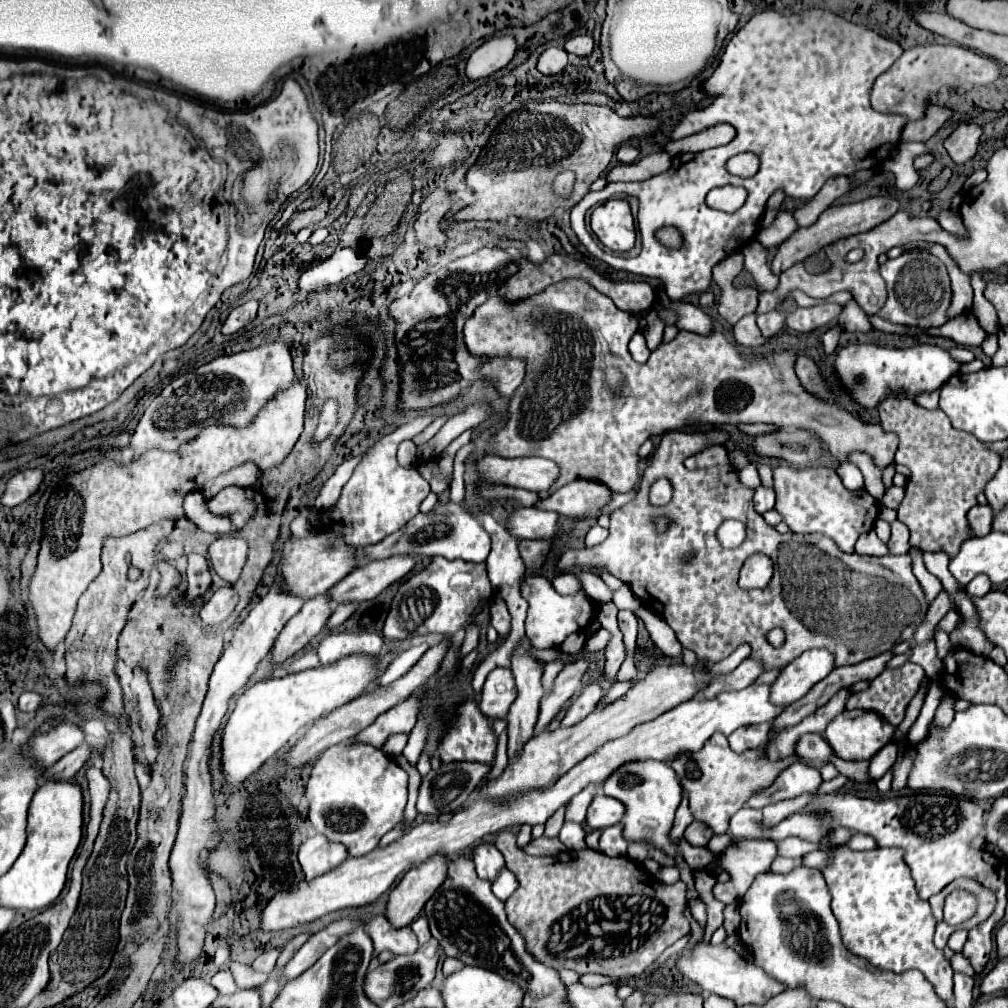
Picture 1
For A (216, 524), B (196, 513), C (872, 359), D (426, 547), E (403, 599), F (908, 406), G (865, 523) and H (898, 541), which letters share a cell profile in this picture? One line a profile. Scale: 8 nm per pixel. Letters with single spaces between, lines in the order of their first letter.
A B
C
D
E
F
G
H

